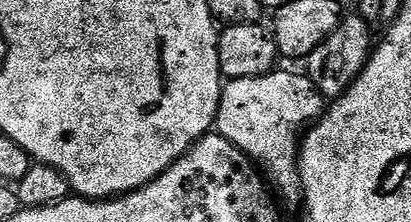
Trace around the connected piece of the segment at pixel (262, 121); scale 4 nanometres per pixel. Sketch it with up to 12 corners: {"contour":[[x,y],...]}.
{"contour":[[308,73],[226,81],[215,130],[300,203],[299,139]]}

